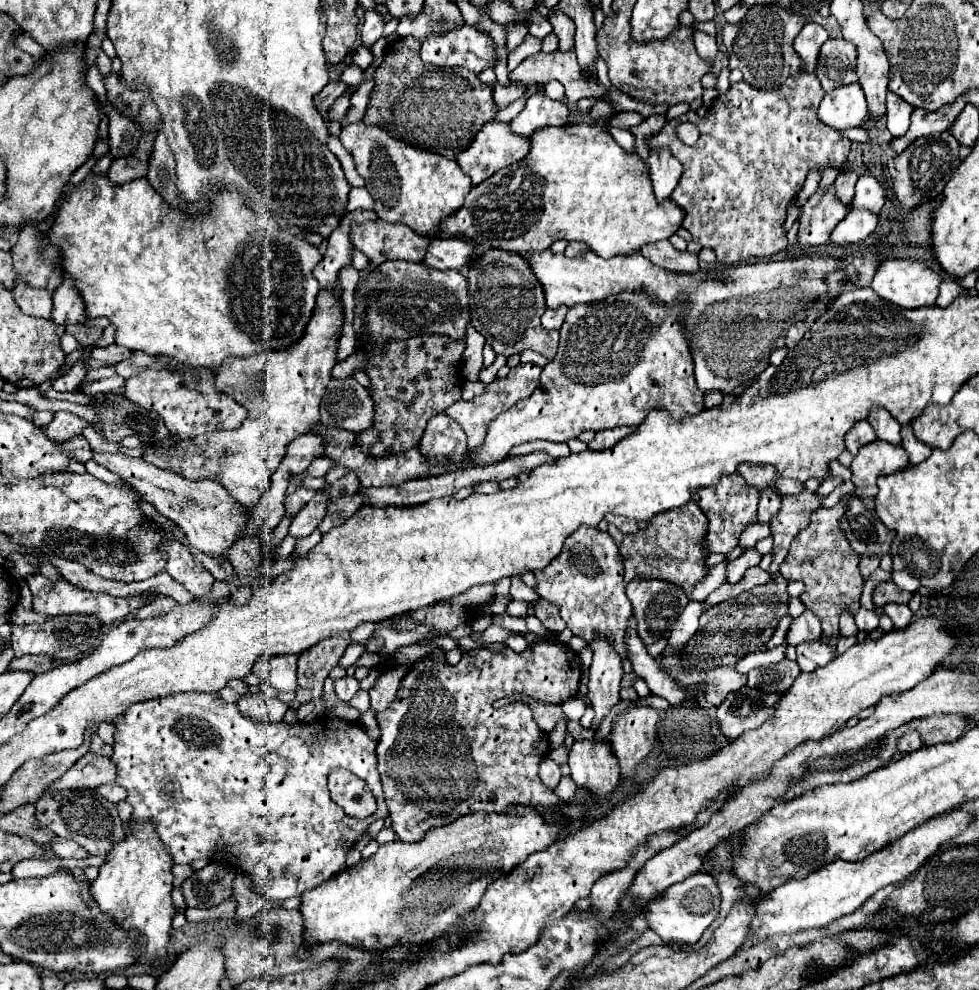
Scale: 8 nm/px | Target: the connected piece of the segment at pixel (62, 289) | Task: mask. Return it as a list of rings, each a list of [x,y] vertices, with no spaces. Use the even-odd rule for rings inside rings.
[[[64,279],[62,285],[56,289],[52,297],[52,321],[58,325],[72,325],[72,323],[86,323],[86,311],[82,297],[78,295],[72,279]]]

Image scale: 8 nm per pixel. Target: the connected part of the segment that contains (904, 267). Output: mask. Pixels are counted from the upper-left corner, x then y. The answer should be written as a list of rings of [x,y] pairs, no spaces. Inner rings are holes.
[[[888,259],[882,261],[882,265],[878,267],[870,287],[886,301],[898,305],[898,307],[906,307],[906,309],[916,309],[916,307],[928,307],[936,303],[938,297],[938,287],[940,287],[942,275],[936,273],[932,267],[928,267],[922,261],[912,261],[912,259]]]

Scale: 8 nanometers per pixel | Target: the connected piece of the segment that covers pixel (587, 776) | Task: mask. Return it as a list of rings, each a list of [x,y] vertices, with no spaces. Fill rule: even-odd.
[[[574,739],[568,765],[576,785],[588,787],[600,801],[618,785],[620,767],[606,739]]]

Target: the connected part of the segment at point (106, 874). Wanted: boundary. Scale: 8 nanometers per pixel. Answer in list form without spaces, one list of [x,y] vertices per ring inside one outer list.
[[[136,823],[128,829],[124,839],[112,847],[106,857],[106,863],[100,865],[100,875],[92,883],[92,895],[98,901],[100,909],[116,919],[124,929],[140,931],[140,949],[144,953],[144,963],[154,963],[158,955],[164,955],[164,949],[170,939],[172,917],[176,913],[172,903],[172,859],[156,835],[152,823]]]

